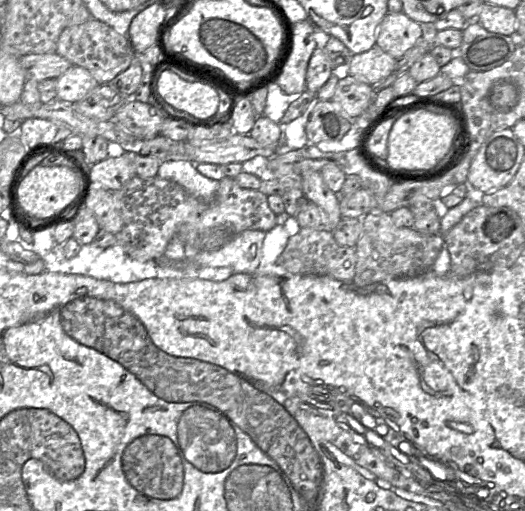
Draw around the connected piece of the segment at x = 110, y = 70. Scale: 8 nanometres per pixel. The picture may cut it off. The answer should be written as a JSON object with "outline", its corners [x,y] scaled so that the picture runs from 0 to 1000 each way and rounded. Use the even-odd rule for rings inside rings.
{"outline":[[[181,37],[122,57],[110,76],[107,104],[137,127],[166,135],[189,166],[210,162],[257,117],[257,100],[244,68],[230,68],[211,51]]]}

